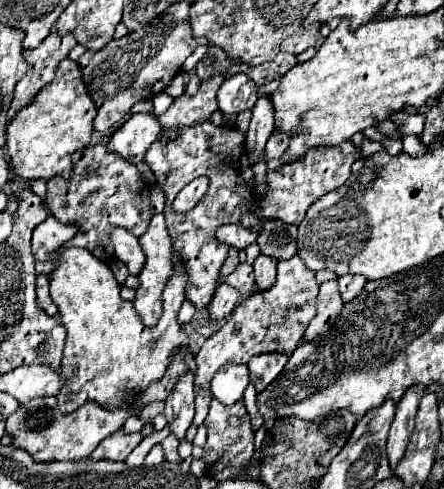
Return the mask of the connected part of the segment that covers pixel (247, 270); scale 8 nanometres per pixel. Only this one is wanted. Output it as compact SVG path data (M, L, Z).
M239 264L239 268L225 278L225 284L233 286L243 298L253 294L255 278L253 278L253 266L251 264Z

